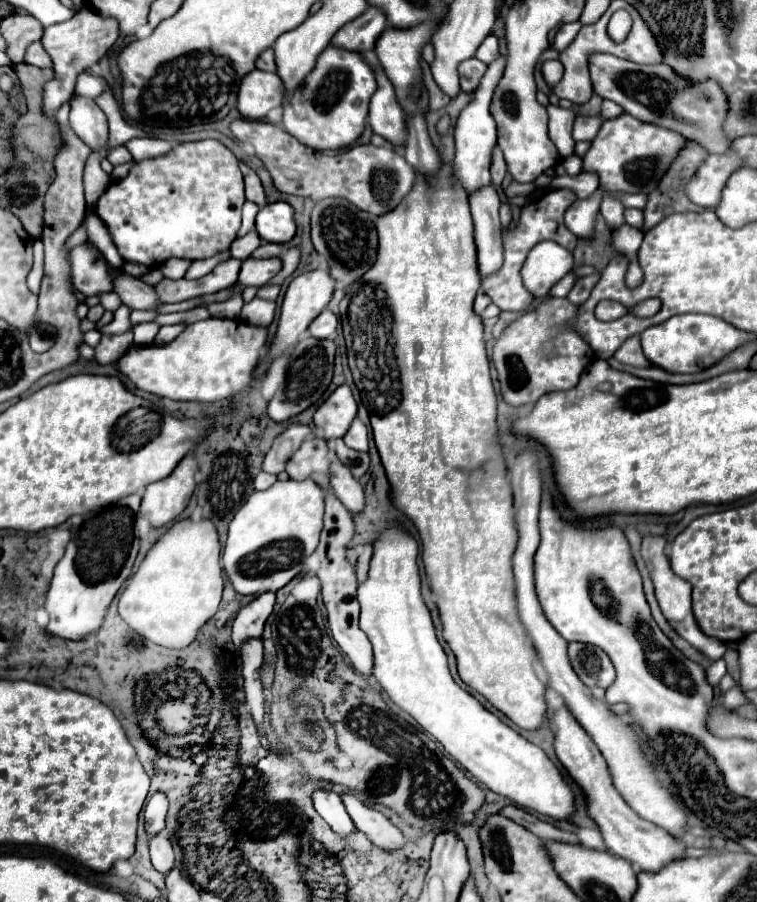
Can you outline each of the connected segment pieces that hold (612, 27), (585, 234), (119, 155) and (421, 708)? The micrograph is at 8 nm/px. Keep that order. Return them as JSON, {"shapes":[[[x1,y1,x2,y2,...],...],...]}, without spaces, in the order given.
{"shapes":[[[617,10,611,20,609,20,609,26,607,26,607,32,609,36,615,40,615,42,621,42,627,38,631,30,631,16,625,12,625,10]],[[597,190,587,200,577,200,567,212,565,212,565,226,569,232,573,232,577,238,593,240,595,238,595,218,601,204,601,190]],[[117,146,117,148,113,148,113,150,109,152,107,160,109,160,113,166,117,166,117,164,131,162,131,160,133,160,133,156,131,156,131,152,129,152,125,146]],[[389,526,381,538,373,546,373,558,369,568,369,578,359,586,357,598,361,604,361,620,359,628,367,634,373,644,373,676,389,694,389,698,411,714,431,736,435,736,443,748,477,780,481,780,489,790,509,798,517,806,527,810,557,818,569,820,575,812,573,808,573,792,567,782,563,782,557,766,545,756,545,752,527,742,521,734,503,724,495,714,485,710,469,692,455,684,447,668,447,656,437,642,431,614,421,598,421,578,417,568,417,542,409,536,405,528]]]}

